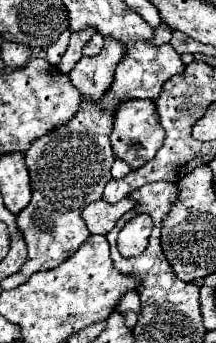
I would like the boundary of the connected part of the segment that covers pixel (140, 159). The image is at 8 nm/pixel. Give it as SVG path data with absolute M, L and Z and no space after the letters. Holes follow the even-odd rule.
M127 100L117 108L115 124L113 124L113 132L111 132L111 146L115 150L115 156L121 158L123 162L127 162L133 170L137 170L137 168L145 166L149 160L153 160L157 150L163 146L163 140L165 140L165 130L159 124L155 102ZM135 146L141 146L141 148L135 148Z

